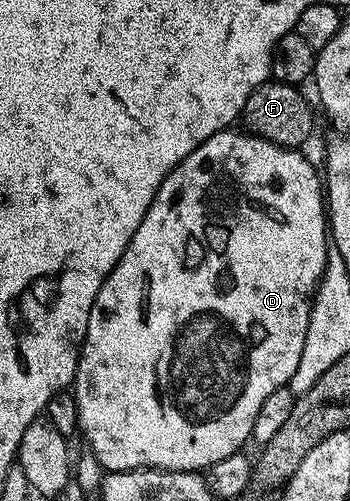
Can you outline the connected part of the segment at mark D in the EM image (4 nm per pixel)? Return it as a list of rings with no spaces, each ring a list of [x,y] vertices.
[[[224,130],[213,134],[205,142],[201,142],[201,146],[197,146],[197,150],[193,150],[193,154],[185,157],[167,175],[165,182],[161,182],[161,186],[157,190],[145,218],[141,218],[141,226],[137,226],[137,234],[133,234],[125,254],[121,254],[121,258],[109,274],[109,278],[105,278],[101,290],[97,290],[93,310],[89,310],[89,326],[83,339],[83,347],[79,349],[79,365],[75,371],[73,395],[79,411],[79,432],[81,436],[87,439],[86,447],[96,456],[101,468],[107,472],[131,472],[134,468],[161,468],[165,472],[199,472],[213,467],[217,462],[221,462],[221,458],[229,458],[234,452],[238,452],[244,447],[243,443],[248,443],[251,440],[253,422],[257,422],[257,414],[261,411],[261,405],[265,403],[265,398],[269,398],[269,394],[273,394],[273,390],[288,387],[293,378],[293,370],[297,370],[297,362],[301,362],[301,349],[305,347],[305,334],[309,330],[311,301],[316,288],[319,287],[319,280],[323,277],[329,251],[329,216],[325,211],[325,184],[320,173],[318,176],[315,173],[314,166],[302,156],[304,154],[302,151],[294,148],[282,148],[273,142],[263,140],[260,136],[250,135],[243,130],[235,131]]]

